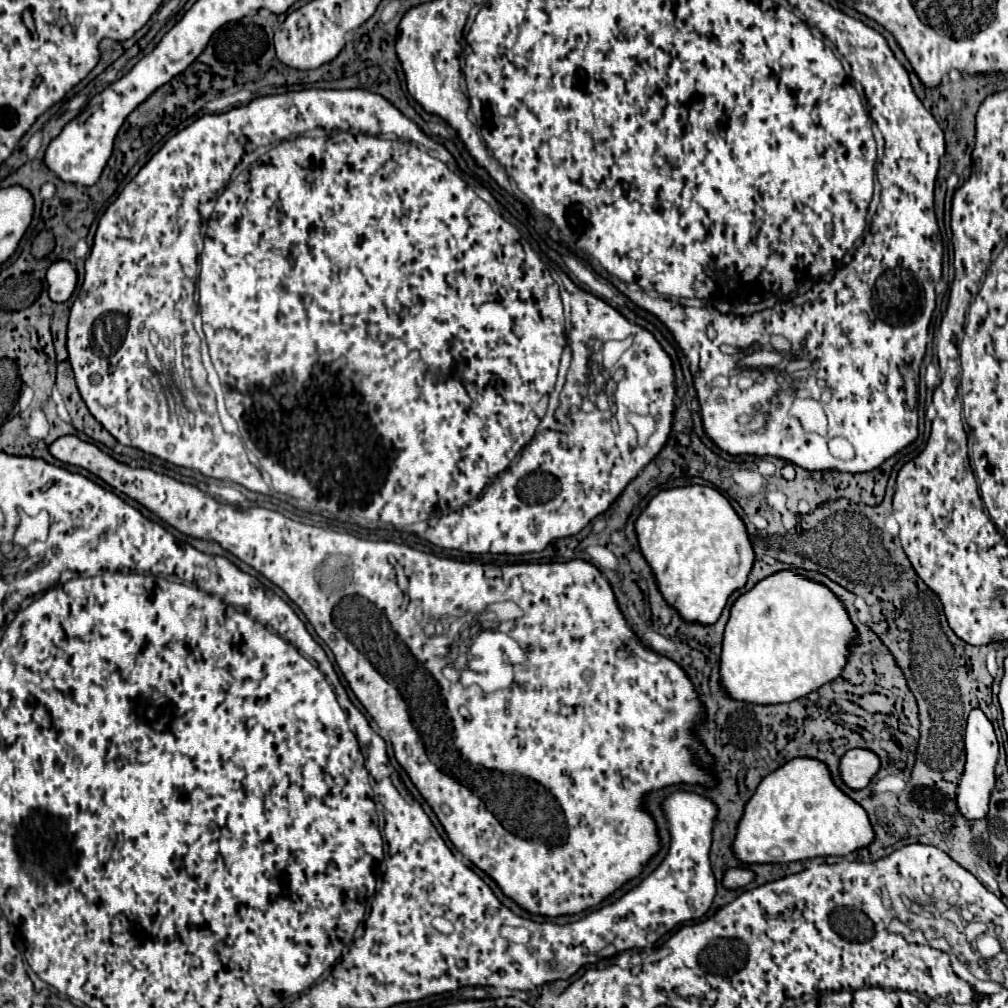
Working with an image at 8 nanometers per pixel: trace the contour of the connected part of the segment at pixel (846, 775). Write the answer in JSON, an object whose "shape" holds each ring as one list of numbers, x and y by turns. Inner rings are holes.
{"shape":[[852,748,840,760,842,780,856,790,866,788,878,770,880,770,880,758,874,750,868,748]]}

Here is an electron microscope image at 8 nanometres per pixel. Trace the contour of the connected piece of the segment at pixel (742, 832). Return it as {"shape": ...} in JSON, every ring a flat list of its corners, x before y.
{"shape":[[792,758,768,774,744,808,734,854,744,864,792,862,816,856,846,856,876,838,866,810,842,792,818,758]]}

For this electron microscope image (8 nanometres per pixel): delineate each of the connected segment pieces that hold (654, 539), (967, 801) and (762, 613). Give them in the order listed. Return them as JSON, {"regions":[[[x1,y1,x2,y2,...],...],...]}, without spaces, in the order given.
{"regions":[[[682,486,656,494,646,510,636,520,638,542,644,558,654,570,658,588,666,602,674,606,684,620,714,624,722,614,728,596,746,584,746,578,754,566,754,546,748,536,744,520,736,514,728,498,710,486]],[[980,708,972,710,968,716,966,734,964,734,964,750,966,750,966,766,958,782,956,806,958,806,958,812,966,820,980,820,980,818,986,818,988,814,990,794,996,784,996,758,998,758,998,740,996,740,994,726]],[[780,570,760,580,752,590,740,594,732,604,720,658,722,686,732,698,752,704,792,702,836,680,856,642,858,630,852,624,848,610,826,584,814,582,796,570]]]}

